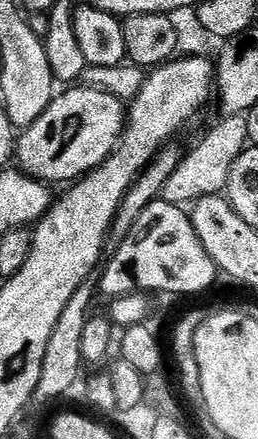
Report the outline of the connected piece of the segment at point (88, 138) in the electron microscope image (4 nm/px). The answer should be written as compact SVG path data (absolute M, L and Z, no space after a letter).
M89 87L67 89L70 89L67 93L59 92L55 96L54 102L47 107L44 115L40 115L40 119L32 122L27 129L21 130L16 141L17 168L26 176L34 177L35 180L43 183L55 183L54 181L73 183L78 178L91 173L97 165L103 165L116 152L128 120L127 106L120 99L113 97L111 93Z

